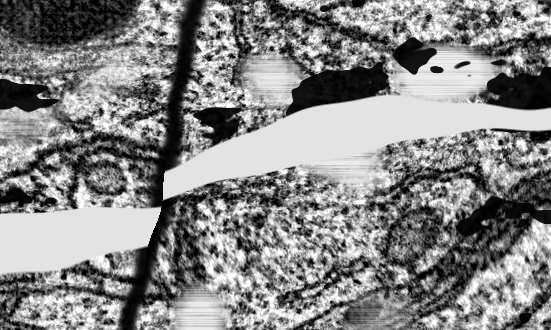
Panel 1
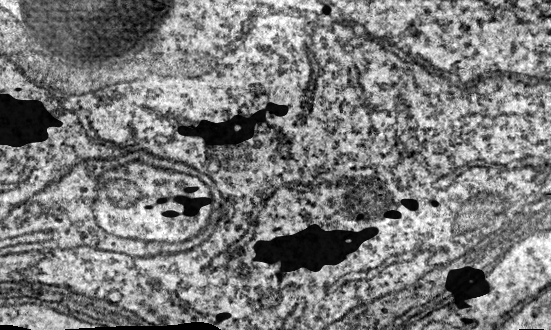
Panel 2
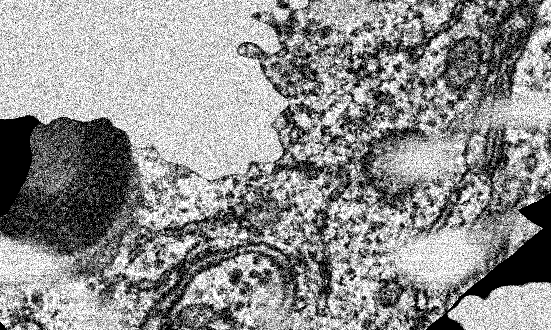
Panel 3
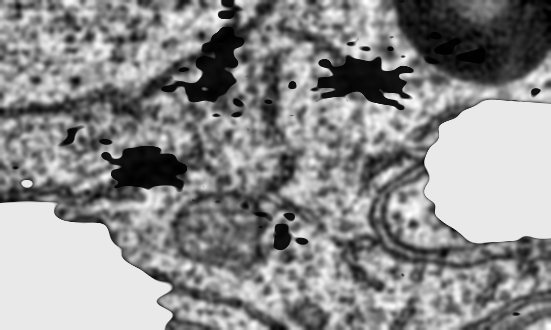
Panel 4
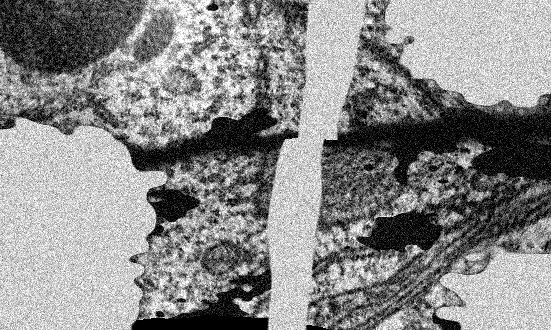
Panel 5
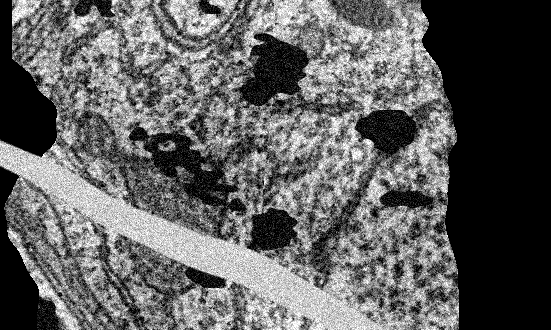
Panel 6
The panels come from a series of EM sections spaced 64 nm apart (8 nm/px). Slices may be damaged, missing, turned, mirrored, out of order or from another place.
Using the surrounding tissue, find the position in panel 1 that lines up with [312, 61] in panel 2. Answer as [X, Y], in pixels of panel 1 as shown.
[243, 45]

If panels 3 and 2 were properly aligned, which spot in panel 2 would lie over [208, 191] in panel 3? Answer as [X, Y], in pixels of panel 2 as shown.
[202, 100]

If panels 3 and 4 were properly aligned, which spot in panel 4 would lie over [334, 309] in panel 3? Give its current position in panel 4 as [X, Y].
[367, 294]

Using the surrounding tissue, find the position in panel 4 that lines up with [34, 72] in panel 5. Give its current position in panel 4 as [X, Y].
[507, 85]

